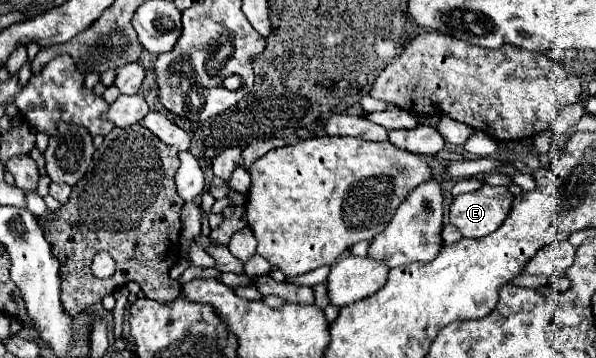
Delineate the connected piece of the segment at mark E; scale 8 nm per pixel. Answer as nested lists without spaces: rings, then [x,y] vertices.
[[[484,183],[478,191],[458,195],[452,201],[452,205],[450,205],[450,223],[456,225],[458,231],[464,237],[474,237],[474,239],[486,237],[486,235],[494,233],[504,223],[506,215],[512,209],[512,201],[514,201],[514,195],[510,193],[508,187],[496,187],[496,185]]]

